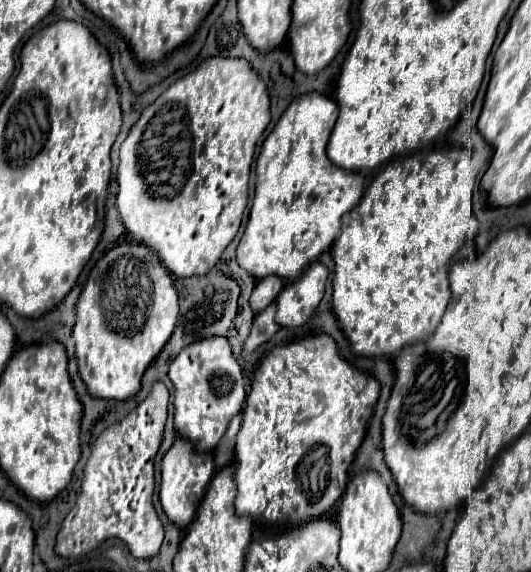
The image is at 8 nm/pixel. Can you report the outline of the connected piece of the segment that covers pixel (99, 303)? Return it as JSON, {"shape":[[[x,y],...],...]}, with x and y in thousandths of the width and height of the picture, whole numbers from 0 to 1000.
{"shape":[[[232,425],[198,442],[145,526],[145,565],[137,572],[149,656],[168,687],[217,701],[250,694],[273,645],[318,596],[333,547],[337,530],[322,477],[284,435]]]}

